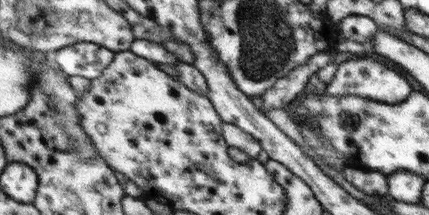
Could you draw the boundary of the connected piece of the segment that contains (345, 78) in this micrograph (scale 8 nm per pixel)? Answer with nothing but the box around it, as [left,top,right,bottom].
[325,55,412,103]

